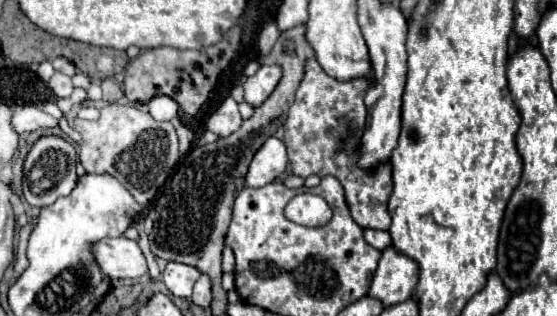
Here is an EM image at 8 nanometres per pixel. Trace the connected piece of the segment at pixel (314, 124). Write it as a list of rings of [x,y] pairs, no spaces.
[[[306,59],[304,79],[296,91],[296,101],[290,107],[288,119],[284,123],[284,143],[294,175],[334,175],[346,191],[346,201],[354,221],[362,229],[386,231],[392,221],[386,207],[392,193],[392,163],[384,161],[374,169],[362,169],[358,165],[360,143],[366,127],[366,89],[366,77],[338,81],[328,77],[316,63],[316,59]]]

